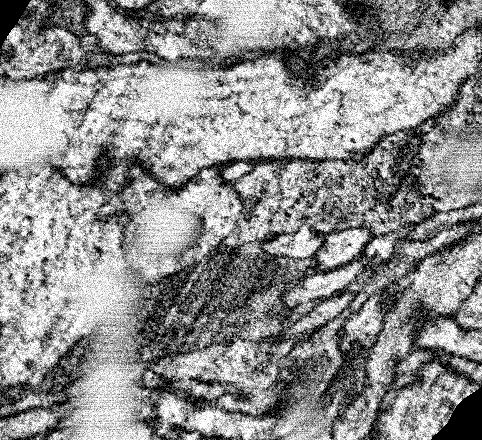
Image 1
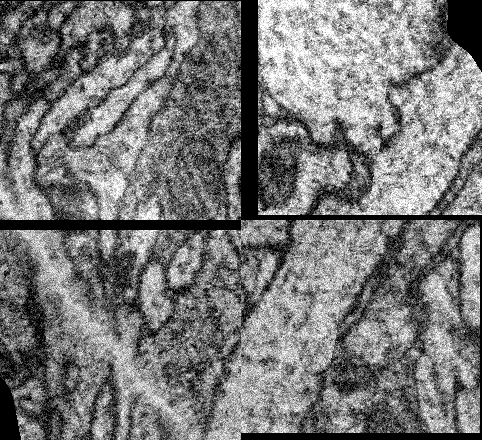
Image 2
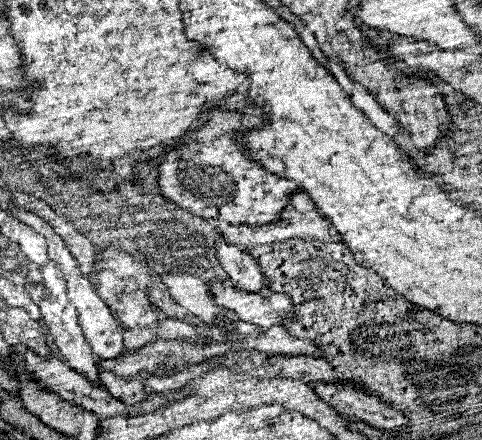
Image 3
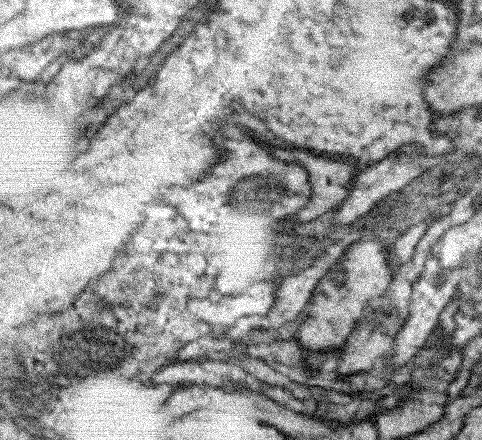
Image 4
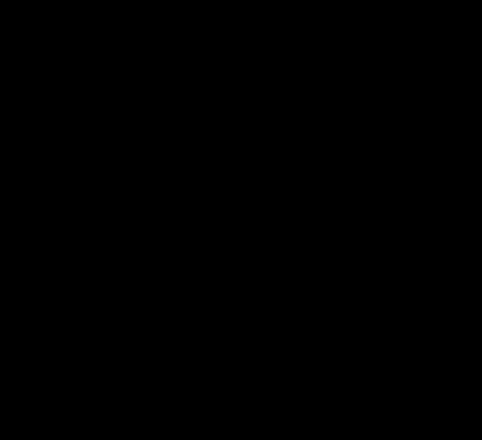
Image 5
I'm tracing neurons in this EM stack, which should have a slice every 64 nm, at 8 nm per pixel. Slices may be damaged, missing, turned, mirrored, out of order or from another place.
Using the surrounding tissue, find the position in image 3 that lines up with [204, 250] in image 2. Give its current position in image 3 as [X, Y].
[241, 250]

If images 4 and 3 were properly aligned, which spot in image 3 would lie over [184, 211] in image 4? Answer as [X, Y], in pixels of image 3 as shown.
[289, 204]

